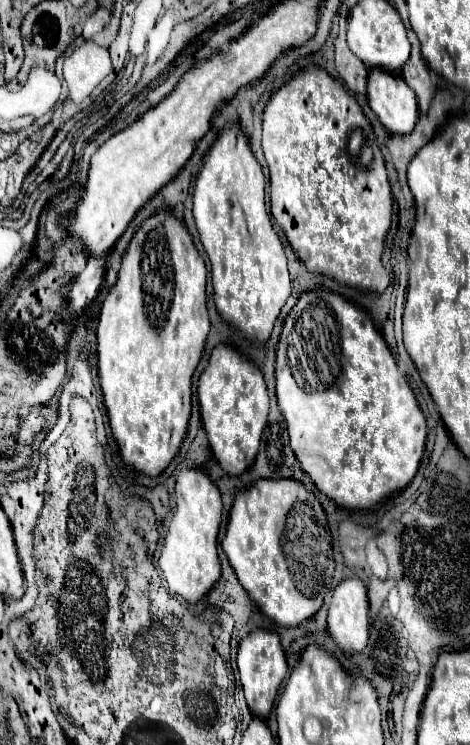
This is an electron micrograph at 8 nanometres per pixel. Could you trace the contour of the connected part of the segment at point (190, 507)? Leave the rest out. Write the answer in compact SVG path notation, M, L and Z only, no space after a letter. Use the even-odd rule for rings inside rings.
M190 467L180 471L176 479L176 505L160 549L160 571L170 593L184 597L190 603L200 601L220 579L220 561L216 551L216 537L222 517L222 497L216 483L204 471Z

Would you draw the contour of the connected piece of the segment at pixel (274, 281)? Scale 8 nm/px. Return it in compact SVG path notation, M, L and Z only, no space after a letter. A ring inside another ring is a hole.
M238 123L226 125L208 149L194 185L194 219L212 263L214 301L220 315L246 337L264 343L290 295L280 237L266 211L266 179Z

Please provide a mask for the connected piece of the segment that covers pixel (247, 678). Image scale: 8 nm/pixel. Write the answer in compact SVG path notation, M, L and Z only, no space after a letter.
M256 629L256 631L250 631L242 641L240 641L240 647L238 647L238 673L240 673L240 683L242 683L242 689L246 693L246 701L248 701L248 707L254 715L266 719L270 715L270 709L274 705L274 699L276 699L276 693L286 677L286 657L284 657L284 649L280 645L280 637L272 631L266 631L266 629Z

